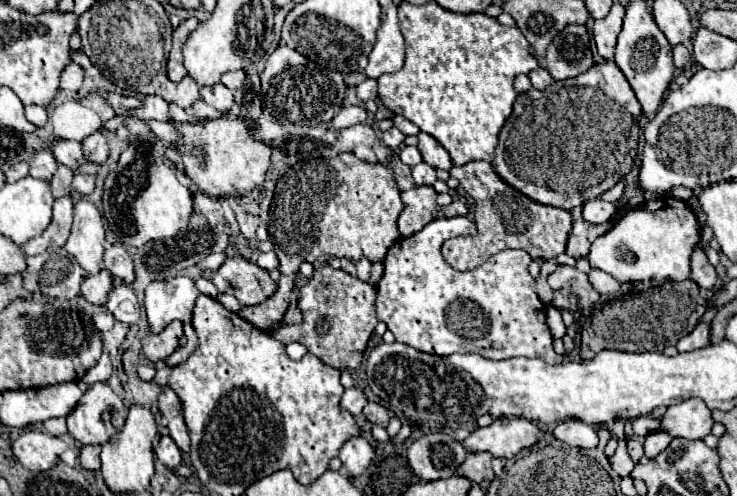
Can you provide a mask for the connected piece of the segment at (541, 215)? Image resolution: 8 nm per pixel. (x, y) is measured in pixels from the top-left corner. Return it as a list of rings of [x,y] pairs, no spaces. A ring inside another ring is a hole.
[[[469,162],[465,166],[453,166],[449,174],[463,182],[465,192],[473,196],[473,200],[479,204],[479,218],[475,220],[477,236],[455,236],[443,242],[443,260],[451,268],[459,272],[473,270],[489,256],[505,248],[521,248],[533,260],[549,260],[565,252],[567,236],[571,232],[571,214],[567,210],[541,206],[521,192],[515,192],[511,186],[503,184],[499,176],[495,176],[495,172],[491,172],[489,162]]]

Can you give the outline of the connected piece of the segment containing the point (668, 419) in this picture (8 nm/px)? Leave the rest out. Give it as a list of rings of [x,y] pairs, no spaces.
[[[689,398],[681,404],[669,406],[661,418],[661,430],[673,438],[701,440],[711,432],[711,410],[699,398]]]

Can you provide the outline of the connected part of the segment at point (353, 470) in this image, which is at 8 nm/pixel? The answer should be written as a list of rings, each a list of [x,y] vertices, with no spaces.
[[[353,436],[343,444],[339,458],[341,458],[343,466],[349,470],[349,476],[353,478],[353,476],[359,476],[371,464],[373,454],[375,452],[373,452],[371,444],[367,442],[367,438]]]

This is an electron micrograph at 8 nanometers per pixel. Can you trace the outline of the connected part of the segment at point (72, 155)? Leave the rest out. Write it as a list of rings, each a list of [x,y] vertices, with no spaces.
[[[59,140],[51,152],[57,162],[69,166],[71,170],[77,170],[81,164],[87,162],[83,148],[81,148],[81,142],[75,142],[75,140]]]

